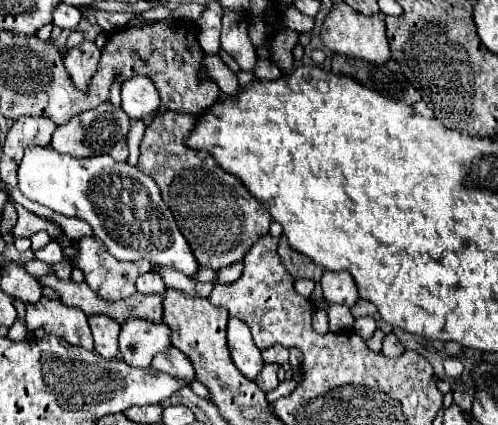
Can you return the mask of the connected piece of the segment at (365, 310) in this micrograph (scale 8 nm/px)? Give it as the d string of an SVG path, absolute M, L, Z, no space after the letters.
M358 300L352 308L350 308L352 316L358 318L358 316L376 316L376 306L368 300Z

